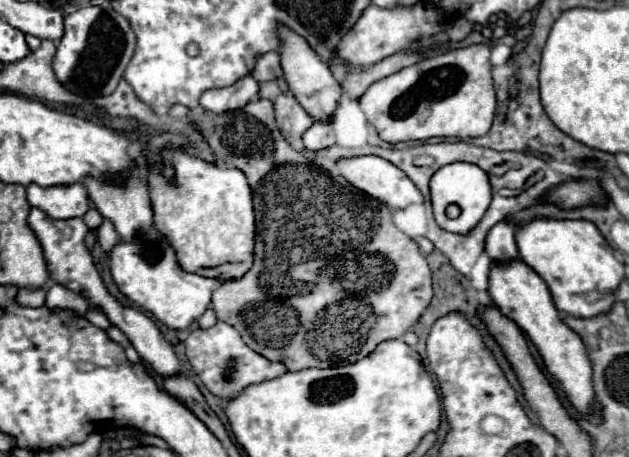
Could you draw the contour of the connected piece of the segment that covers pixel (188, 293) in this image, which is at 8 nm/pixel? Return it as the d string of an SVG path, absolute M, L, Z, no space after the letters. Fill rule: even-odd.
M152 227L146 235L136 237L132 243L118 243L110 253L110 271L118 289L136 307L156 317L168 329L184 331L192 321L200 319L210 307L210 295L220 285L214 279L198 277L178 269L174 261L174 249L166 245L166 239Z

